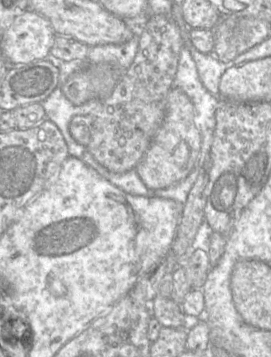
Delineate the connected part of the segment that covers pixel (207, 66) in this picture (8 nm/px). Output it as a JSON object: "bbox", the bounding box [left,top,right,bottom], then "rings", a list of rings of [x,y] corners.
{"bbox":[180,27,227,95],"rings":[[[180,27],[182,29],[182,38],[184,46],[188,47],[190,53],[196,63],[199,78],[204,87],[214,95],[219,94],[219,82],[227,65],[220,62],[213,54],[204,54],[198,51],[192,44],[189,37],[188,27]]]}

